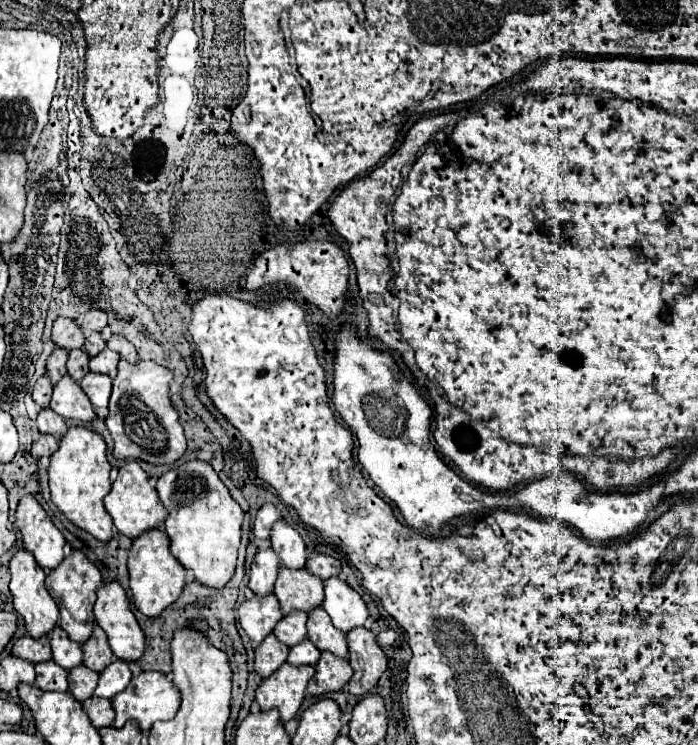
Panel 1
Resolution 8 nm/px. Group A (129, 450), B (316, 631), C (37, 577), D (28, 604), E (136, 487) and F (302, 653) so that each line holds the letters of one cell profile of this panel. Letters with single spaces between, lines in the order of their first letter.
A
B
C D
E
F

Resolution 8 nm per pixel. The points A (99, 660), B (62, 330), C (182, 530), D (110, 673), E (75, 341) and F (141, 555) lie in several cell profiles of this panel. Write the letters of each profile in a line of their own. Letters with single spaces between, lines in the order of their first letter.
A
B E
C
D
F

